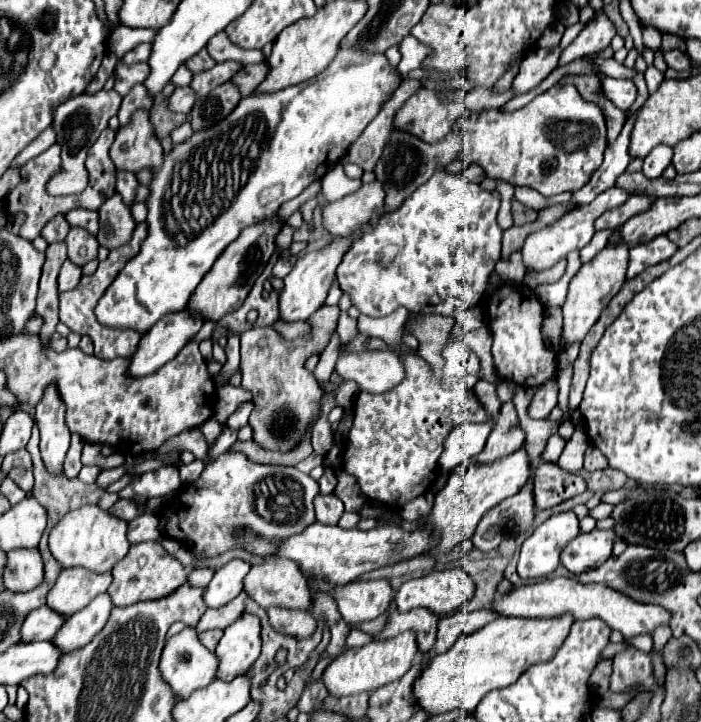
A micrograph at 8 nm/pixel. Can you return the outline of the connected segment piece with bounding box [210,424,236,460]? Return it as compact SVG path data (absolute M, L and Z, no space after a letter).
M222 424L220 436L210 444L210 460L216 460L224 450L228 450L236 442L236 430L228 428L228 424Z

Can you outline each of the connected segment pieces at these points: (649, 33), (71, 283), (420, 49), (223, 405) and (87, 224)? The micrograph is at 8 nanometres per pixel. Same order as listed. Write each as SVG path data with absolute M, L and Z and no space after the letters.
M646 26L646 30L642 30L642 36L644 36L644 44L652 50L658 50L660 48L660 40L662 40L662 34L658 34L658 30L654 30L652 26Z
M66 260L62 264L62 270L60 270L60 276L58 276L58 290L64 292L64 290L72 290L82 278L82 270L78 264Z
M408 34L408 38L406 40L402 40L400 44L398 44L398 48L400 48L400 54L402 54L402 60L400 60L400 64L398 64L398 72L402 74L402 78L406 78L406 74L410 72L410 70L414 70L414 68L420 68L420 64L422 64L422 60L428 56L428 48L424 46L424 44L420 44L414 36L410 36Z
M227 384L218 390L213 417L216 418L220 424L225 423L234 410L236 410L242 402L248 400L253 401L253 396L249 391L244 390L240 386L235 387Z
M70 210L70 214L66 214L66 220L70 226L82 226L90 230L90 234L98 234L98 212L94 210Z

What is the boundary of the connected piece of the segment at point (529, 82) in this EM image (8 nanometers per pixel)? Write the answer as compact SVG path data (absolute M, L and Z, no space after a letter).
M560 48L530 50L524 56L520 70L512 82L510 90L514 90L514 96L520 96L520 94L534 90L556 68L558 58L560 58Z

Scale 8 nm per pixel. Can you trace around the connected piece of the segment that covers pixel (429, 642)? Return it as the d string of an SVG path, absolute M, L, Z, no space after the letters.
M390 606L390 622L386 628L376 636L376 638L392 638L404 630L416 630L418 634L418 650L422 654L430 652L436 642L436 632L438 632L438 614L430 614L430 610L410 610L408 614L396 612L394 606Z

